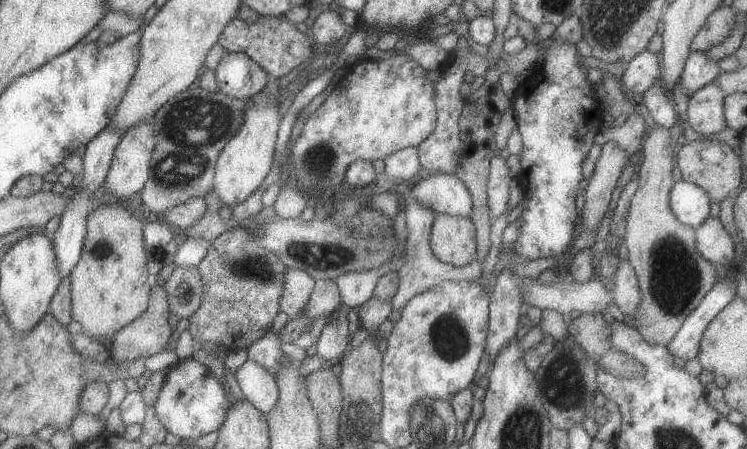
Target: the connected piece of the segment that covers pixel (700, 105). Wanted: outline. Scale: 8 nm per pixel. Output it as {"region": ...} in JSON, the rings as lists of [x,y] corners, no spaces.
{"region":[[[715,81],[690,96],[686,118],[694,132],[700,136],[716,136],[726,128],[725,96]]]}

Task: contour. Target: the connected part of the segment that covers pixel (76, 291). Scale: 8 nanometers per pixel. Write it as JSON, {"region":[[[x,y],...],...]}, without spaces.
{"region":[[[102,204],[91,209],[86,222],[84,248],[78,264],[69,274],[72,318],[80,324],[81,332],[84,335],[99,340],[111,339],[118,329],[136,320],[148,308],[153,279],[147,266],[144,225],[135,216],[134,210],[127,210],[120,204]]]}

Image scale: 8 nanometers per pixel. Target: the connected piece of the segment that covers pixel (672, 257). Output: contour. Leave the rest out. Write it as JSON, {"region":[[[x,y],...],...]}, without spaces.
{"region":[[[656,126],[642,146],[644,162],[638,174],[640,186],[632,198],[625,235],[629,263],[635,270],[642,294],[642,302],[633,314],[635,329],[646,342],[665,347],[717,283],[717,266],[702,258],[696,248],[697,228],[682,224],[670,208],[670,192],[676,184],[672,176],[671,142],[670,130]]]}

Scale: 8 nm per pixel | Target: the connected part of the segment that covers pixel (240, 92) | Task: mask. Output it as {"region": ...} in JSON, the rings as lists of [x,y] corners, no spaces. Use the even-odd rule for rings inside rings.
{"region":[[[226,53],[215,70],[219,90],[235,99],[248,100],[270,80],[268,73],[244,53]]]}

